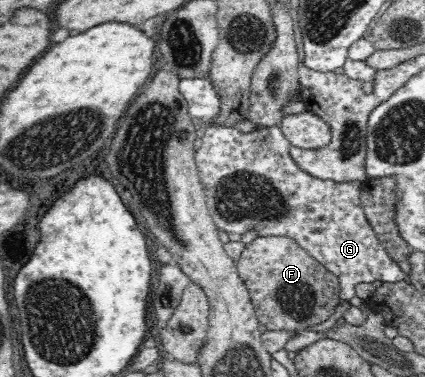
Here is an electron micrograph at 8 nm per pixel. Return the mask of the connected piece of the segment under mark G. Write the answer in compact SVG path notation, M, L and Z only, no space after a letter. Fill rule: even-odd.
M211 125L207 127L203 137L202 143L199 149L194 153L194 160L198 167L198 177L206 192L206 204L209 209L209 213L213 218L213 222L218 229L223 229L229 233L245 233L249 229L255 229L261 235L284 235L294 239L303 249L306 249L319 263L323 264L326 269L335 274L340 281L340 299L349 301L355 291L355 286L359 283L373 283L373 281L382 281L387 283L397 283L403 280L407 280L406 273L399 267L397 262L393 261L385 248L379 244L377 236L369 220L363 213L361 207L360 196L362 193L362 185L359 181L353 182L335 182L333 180L321 180L313 177L313 175L303 172L301 168L296 164L296 161L290 156L291 142L283 136L283 132L280 131L279 126L271 125L271 127L257 126L257 129L253 129L250 132L241 132L233 127L223 127L222 125Z

